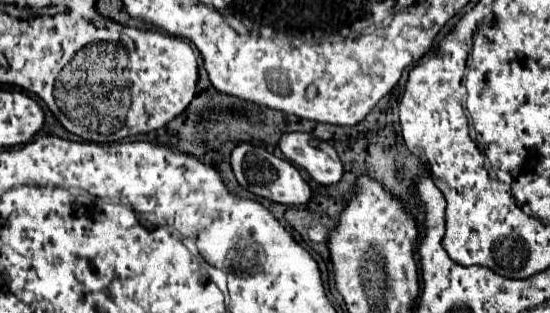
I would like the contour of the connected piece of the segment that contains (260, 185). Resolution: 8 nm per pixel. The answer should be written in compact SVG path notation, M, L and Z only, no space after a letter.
M250 142L238 144L230 154L230 164L232 164L232 172L238 180L238 184L256 196L270 198L270 200L286 204L286 206L298 206L298 204L306 204L310 200L310 186L300 176L298 168L284 158L276 158L262 146L254 146Z

